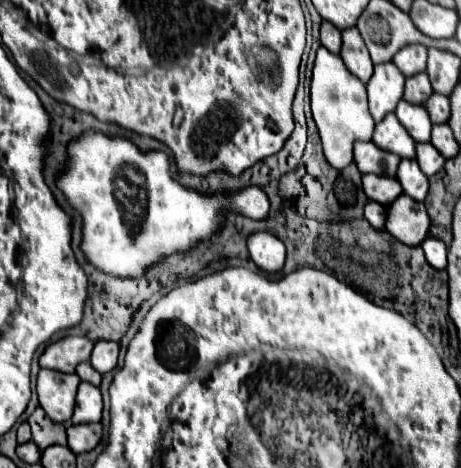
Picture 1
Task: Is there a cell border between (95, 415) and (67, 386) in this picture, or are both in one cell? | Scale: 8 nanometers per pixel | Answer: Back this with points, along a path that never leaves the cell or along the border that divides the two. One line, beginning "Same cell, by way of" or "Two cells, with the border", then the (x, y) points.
Two cells, with the border (70, 423), (71, 418), (74, 414), (76, 404), (76, 393), (79, 384), (82, 381)

